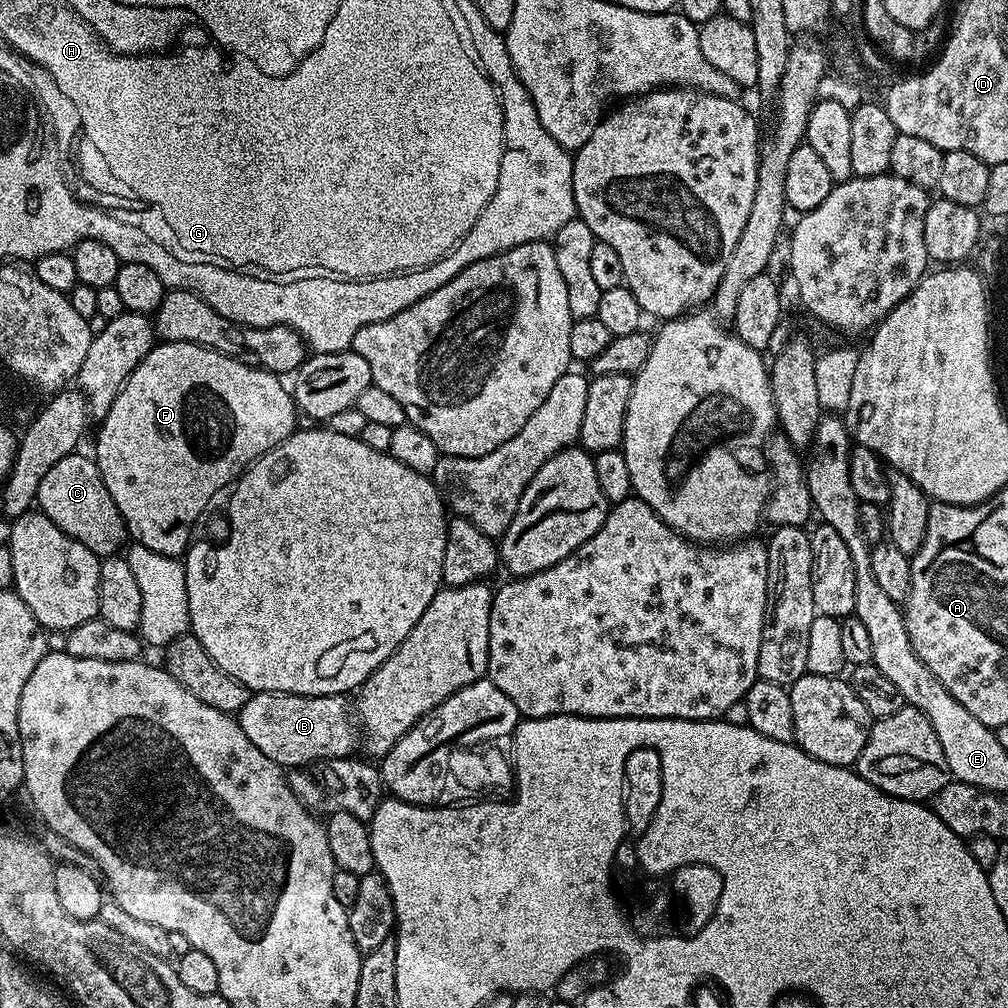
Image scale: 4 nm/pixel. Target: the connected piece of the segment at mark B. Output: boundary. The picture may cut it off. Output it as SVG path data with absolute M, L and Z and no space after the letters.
M257 692L238 714L242 734L285 770L300 770L304 764L352 756L358 748L358 721L347 695L290 696L286 692Z

